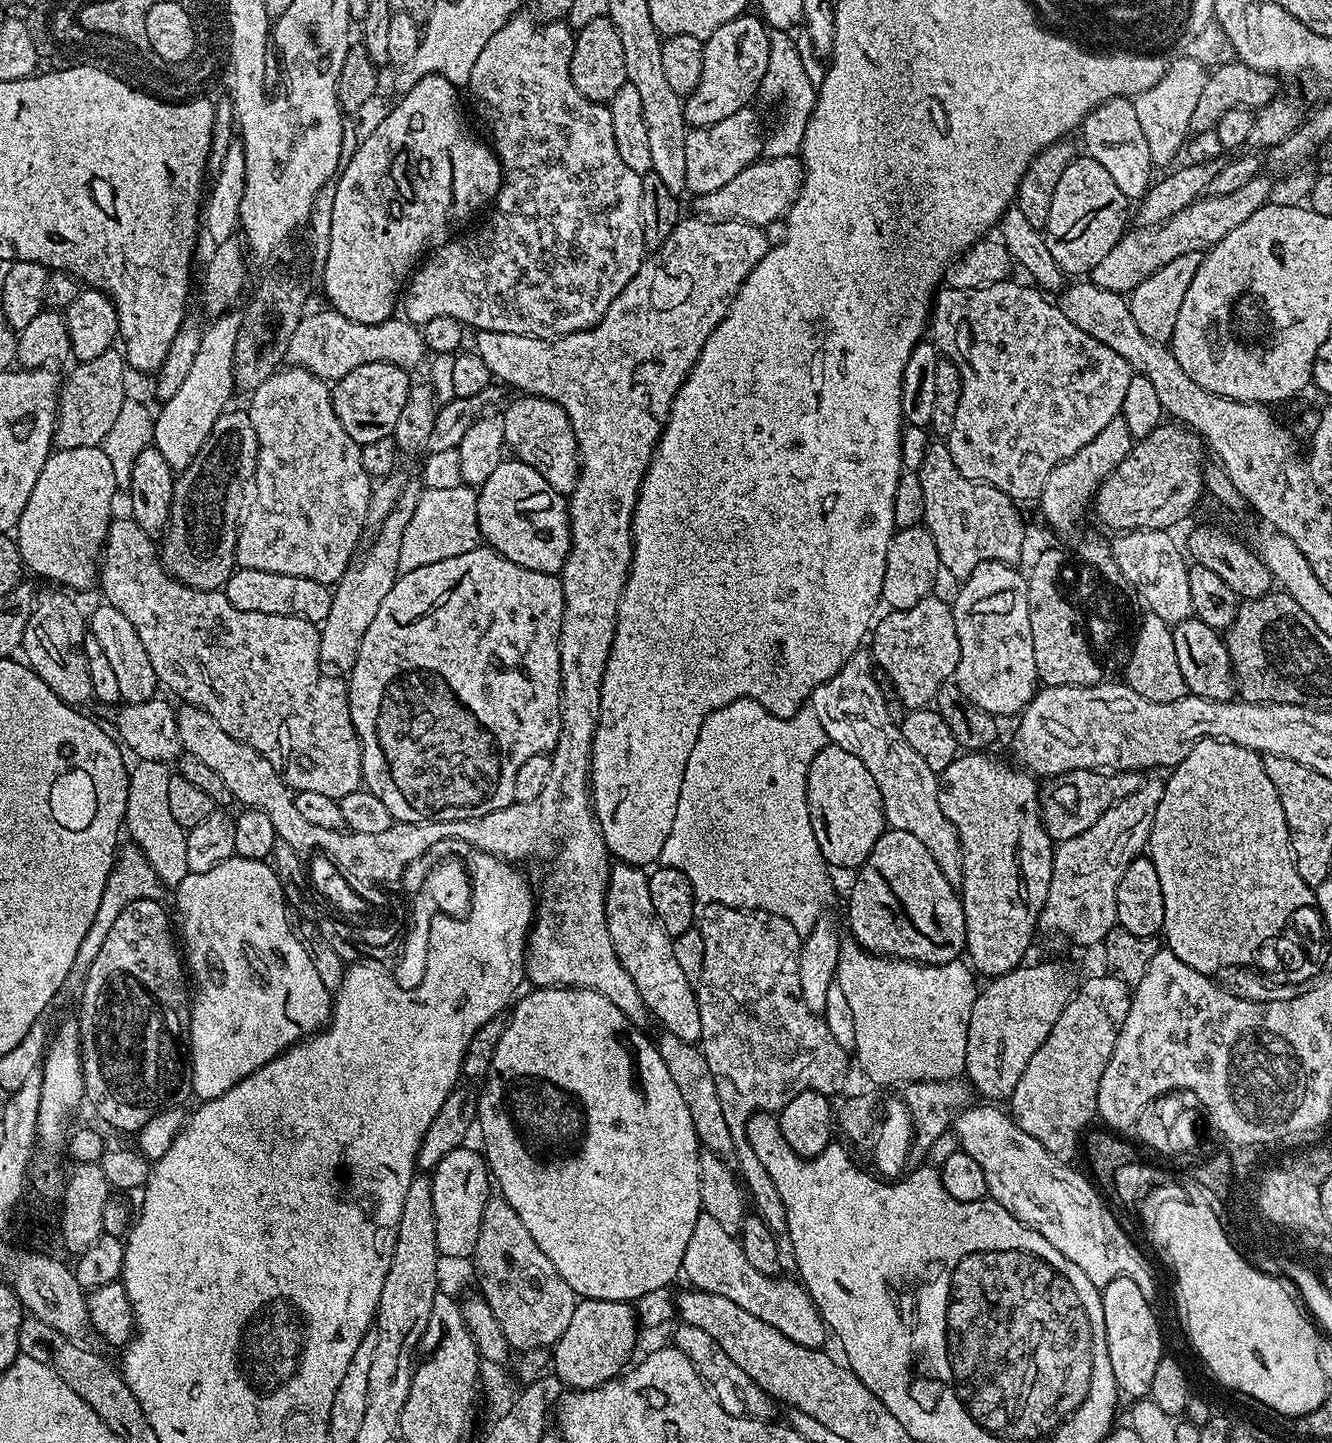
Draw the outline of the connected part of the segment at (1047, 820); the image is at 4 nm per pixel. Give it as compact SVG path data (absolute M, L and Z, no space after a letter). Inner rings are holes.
M1087 768L1086 770L1070 770L1066 774L1058 774L1057 776L1047 777L1039 785L1040 790L1040 821L1044 824L1044 829L1048 831L1048 836L1053 842L1069 840L1078 834L1082 834L1086 830L1090 830L1090 826L1094 826L1094 822L1098 822L1098 818L1102 818L1102 814L1106 814L1106 810L1110 810L1110 806L1117 800L1126 798L1138 790L1142 783L1142 776L1139 771L1134 772L1114 772L1109 774L1104 770L1095 768Z

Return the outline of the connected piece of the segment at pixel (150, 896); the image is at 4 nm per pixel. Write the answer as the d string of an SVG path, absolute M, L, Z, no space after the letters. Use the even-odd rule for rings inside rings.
M135 846L121 847L119 849L116 863L112 866L112 873L106 882L106 890L102 890L102 902L98 902L98 914L94 914L94 922L90 930L86 930L86 938L82 938L82 946L78 946L78 958L74 958L74 966L68 975L68 984L79 985L88 973L90 962L94 962L94 954L102 950L102 942L106 942L106 934L110 934L110 926L130 902L139 900L160 900L163 892L166 892L165 885L161 884L158 874L154 874L154 866L146 862L146 854Z

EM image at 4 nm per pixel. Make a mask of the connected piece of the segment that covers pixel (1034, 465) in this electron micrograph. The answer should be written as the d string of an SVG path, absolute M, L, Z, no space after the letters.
M1012 278L999 280L996 284L987 284L981 288L941 287L935 293L930 313L930 340L943 359L952 360L962 378L962 398L958 398L958 410L954 410L954 426L950 426L950 434L946 438L952 464L966 478L976 480L979 484L994 486L1017 502L1023 500L1036 502L1039 501L1042 490L1046 486L1046 478L1050 478L1050 470L1054 470L1054 466L1066 458L1078 454L1078 450L1082 450L1086 442L1091 442L1108 423L1114 422L1114 418L1121 415L1123 398L1126 397L1126 390L1130 387L1134 373L1126 358L1122 358L1122 354L1114 354L1110 346L1065 323L1057 305L1052 302L1048 304L1049 297L1043 291L1027 283L1015 284L1014 281L1015 279Z

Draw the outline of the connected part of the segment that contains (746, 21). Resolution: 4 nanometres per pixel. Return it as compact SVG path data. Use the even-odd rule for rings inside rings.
M745 14L735 16L726 26L718 26L714 34L710 34L704 41L704 65L702 78L698 86L684 100L684 122L689 129L705 128L714 122L722 122L730 118L739 108L749 107L752 99L758 96L760 84L764 81L766 66L770 60L770 42L772 41L770 29L759 15Z

